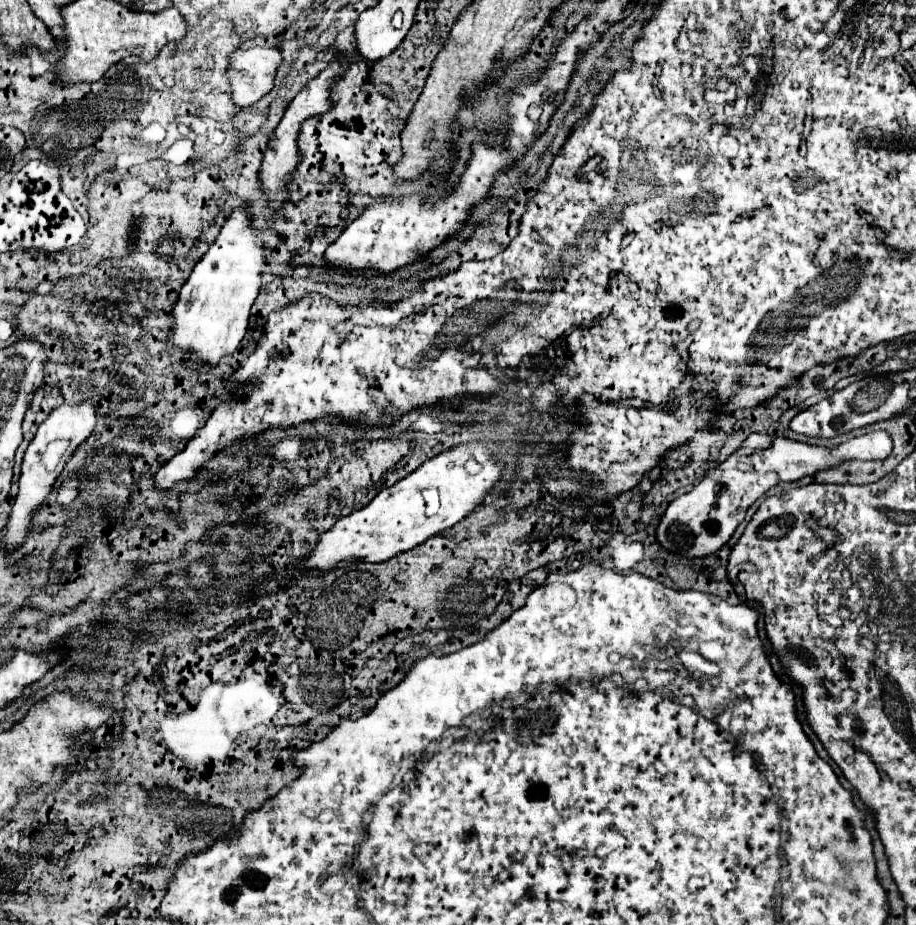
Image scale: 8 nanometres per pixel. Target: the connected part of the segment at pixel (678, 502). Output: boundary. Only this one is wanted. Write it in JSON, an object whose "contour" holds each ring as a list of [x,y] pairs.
{"contour":[[[882,430],[852,438],[838,448],[820,448],[788,438],[750,434],[728,460],[718,464],[714,470],[708,470],[700,484],[668,504],[656,526],[656,540],[664,550],[676,556],[704,558],[712,552],[718,552],[732,538],[734,530],[744,520],[746,510],[776,484],[796,482],[844,460],[886,460],[890,452],[892,438]]]}

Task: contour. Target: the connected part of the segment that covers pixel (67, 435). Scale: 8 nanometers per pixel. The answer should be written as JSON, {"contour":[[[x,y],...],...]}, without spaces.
{"contour":[[[84,402],[80,406],[56,408],[48,416],[48,420],[38,428],[34,440],[30,442],[30,446],[24,454],[22,474],[20,474],[20,490],[18,490],[18,496],[16,496],[12,512],[10,512],[10,520],[8,520],[8,526],[6,526],[6,538],[4,538],[4,544],[2,544],[6,554],[12,554],[16,548],[20,548],[24,544],[34,512],[48,498],[50,490],[54,488],[56,478],[62,474],[62,470],[68,464],[68,460],[72,458],[74,450],[88,440],[88,436],[94,430],[94,424],[96,424],[96,412],[94,412],[90,402]]]}

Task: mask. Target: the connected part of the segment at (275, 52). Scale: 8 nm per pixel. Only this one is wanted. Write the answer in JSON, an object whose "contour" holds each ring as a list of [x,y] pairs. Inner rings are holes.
{"contour":[[[240,48],[230,56],[228,80],[238,106],[252,106],[274,88],[282,54],[278,48]]]}

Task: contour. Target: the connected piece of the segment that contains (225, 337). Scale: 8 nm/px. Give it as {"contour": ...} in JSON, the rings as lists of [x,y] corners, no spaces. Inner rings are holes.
{"contour":[[[234,212],[222,226],[218,240],[196,264],[180,290],[172,310],[174,322],[168,340],[174,348],[182,350],[188,360],[220,366],[226,356],[238,349],[248,330],[250,308],[258,296],[262,280],[260,272],[264,266],[264,250],[256,242],[258,236],[248,224],[250,218],[246,214]]]}

